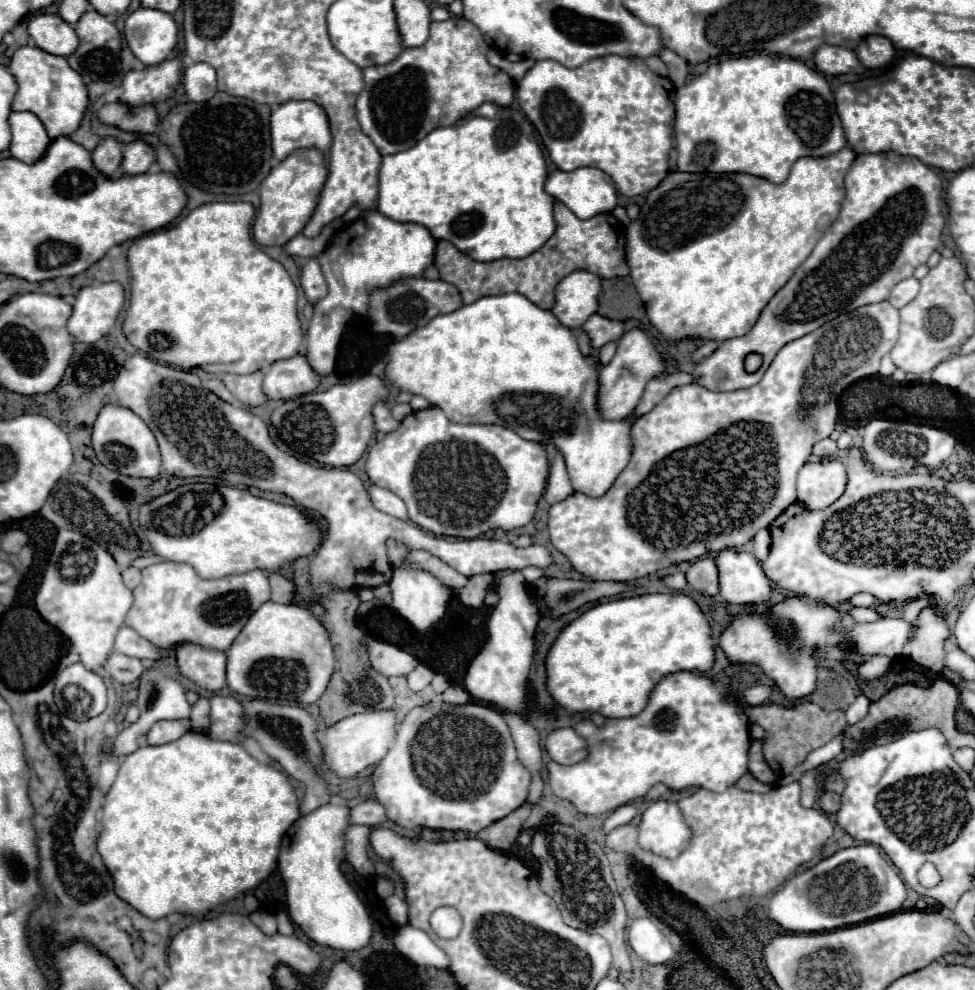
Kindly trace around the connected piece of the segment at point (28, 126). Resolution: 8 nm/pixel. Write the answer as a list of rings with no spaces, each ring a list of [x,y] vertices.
[[[29,111],[11,113],[9,125],[13,133],[13,141],[9,147],[11,155],[23,163],[39,161],[51,143],[39,117],[35,117]]]

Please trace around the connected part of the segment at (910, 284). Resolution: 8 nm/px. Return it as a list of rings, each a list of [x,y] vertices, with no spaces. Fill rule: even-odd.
[[[909,277],[909,279],[903,279],[901,283],[897,283],[891,291],[891,297],[889,297],[889,303],[897,309],[905,307],[909,301],[915,299],[915,295],[919,293],[919,281],[915,277]]]

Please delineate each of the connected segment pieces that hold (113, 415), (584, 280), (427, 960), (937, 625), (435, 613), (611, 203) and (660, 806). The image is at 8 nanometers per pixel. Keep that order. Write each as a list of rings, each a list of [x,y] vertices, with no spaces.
[[[105,405],[93,425],[93,449],[97,459],[113,471],[131,477],[157,477],[161,473],[161,455],[157,439],[145,421],[121,405]]]
[[[573,271],[571,275],[567,275],[559,285],[557,285],[557,301],[553,307],[553,313],[557,315],[557,319],[571,329],[577,329],[583,325],[583,321],[587,321],[587,317],[591,317],[597,311],[597,297],[601,293],[601,277],[589,271]]]
[[[403,925],[397,929],[393,945],[397,947],[399,953],[403,953],[409,961],[417,965],[437,967],[437,969],[449,967],[449,957],[431,941],[431,937],[411,925]]]
[[[925,607],[919,613],[913,637],[903,647],[903,655],[931,673],[943,673],[945,667],[945,641],[949,637],[947,621],[937,607]]]
[[[401,563],[399,567],[395,567],[389,587],[393,593],[395,611],[405,617],[419,633],[427,633],[443,617],[447,601],[451,597],[451,589],[447,589],[447,585],[443,585],[433,573],[427,573],[413,563]]]
[[[581,167],[575,171],[555,171],[549,175],[545,189],[551,197],[565,203],[579,219],[591,219],[599,213],[611,213],[617,207],[617,189],[611,177],[595,167]]]
[[[659,799],[645,809],[637,825],[637,845],[659,857],[675,859],[691,843],[691,827],[687,825],[675,801]]]

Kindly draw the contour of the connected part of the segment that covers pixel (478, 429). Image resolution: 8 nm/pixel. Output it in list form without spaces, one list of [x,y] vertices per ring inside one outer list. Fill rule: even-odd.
[[[427,407],[407,415],[397,431],[377,441],[367,453],[365,469],[373,485],[393,491],[407,503],[409,519],[421,529],[437,537],[475,539],[489,529],[513,531],[525,527],[533,519],[545,489],[549,463],[541,443],[525,441],[507,427],[453,423],[445,417],[443,409]]]

